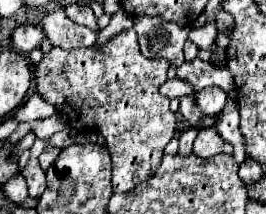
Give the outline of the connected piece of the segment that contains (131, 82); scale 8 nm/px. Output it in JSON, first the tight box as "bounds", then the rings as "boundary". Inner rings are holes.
{"bounds":[35,30,175,192],"boundary":[[[123,30],[99,48],[61,50],[53,46],[51,52],[35,64],[37,92],[55,108],[65,108],[61,112],[67,114],[71,128],[81,130],[85,126],[99,130],[105,138],[107,148],[113,154],[113,164],[117,164],[117,174],[113,174],[113,192],[129,192],[141,180],[147,180],[151,172],[159,168],[163,150],[175,134],[175,114],[169,108],[169,100],[159,94],[159,86],[167,80],[167,68],[167,60],[147,60],[141,54],[135,30]]]}

